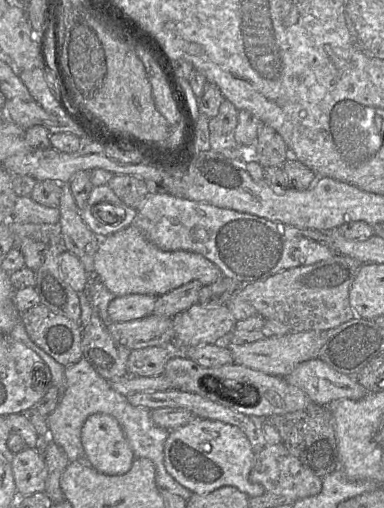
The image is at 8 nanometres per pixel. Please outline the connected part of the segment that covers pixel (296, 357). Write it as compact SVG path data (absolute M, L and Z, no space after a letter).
M304 331L289 333L283 336L271 336L264 340L243 345L231 344L228 346L234 363L262 372L267 375L285 378L300 363L317 358L323 345L323 334L318 331Z

